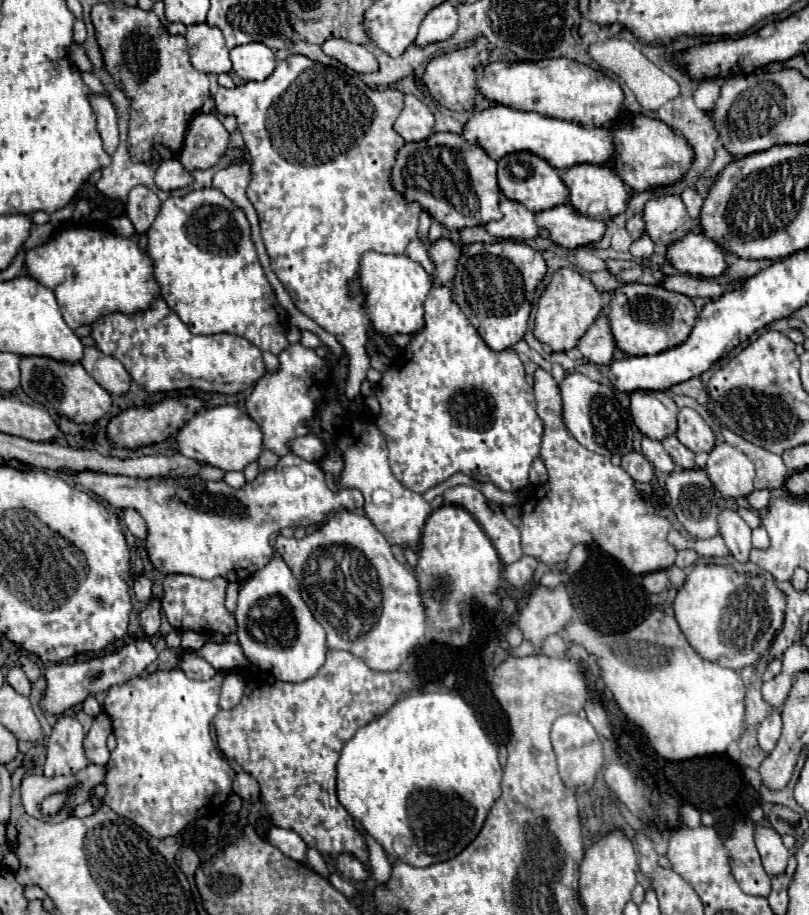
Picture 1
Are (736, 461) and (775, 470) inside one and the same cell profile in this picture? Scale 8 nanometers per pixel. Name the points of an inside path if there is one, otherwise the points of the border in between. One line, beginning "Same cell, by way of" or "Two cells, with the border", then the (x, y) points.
Two cells, with the border (721, 439), (730, 444), (730, 446), (740, 450), (740, 452), (744, 452), (754, 463), (755, 478), (753, 485), (755, 490)

